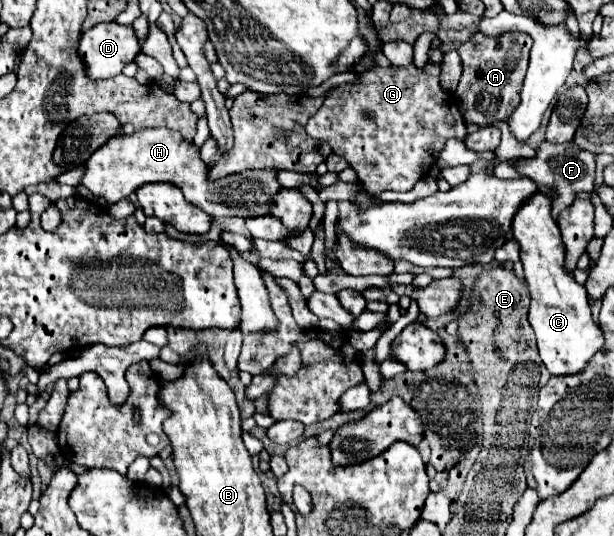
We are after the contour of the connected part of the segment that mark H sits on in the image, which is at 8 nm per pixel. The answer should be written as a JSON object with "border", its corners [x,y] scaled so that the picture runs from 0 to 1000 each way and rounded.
{"border":[[[262,237],[217,246],[217,254],[204,250],[181,257],[142,299],[135,347],[142,347],[151,366],[168,366],[178,381],[184,381],[197,369],[207,369],[233,343],[275,340],[295,351],[305,377],[334,392],[340,403],[415,407],[441,399],[448,377],[445,369],[458,354],[451,321],[454,317],[448,313],[425,313],[344,336],[340,306],[327,299],[324,276],[314,265],[301,261],[292,246]]]}

